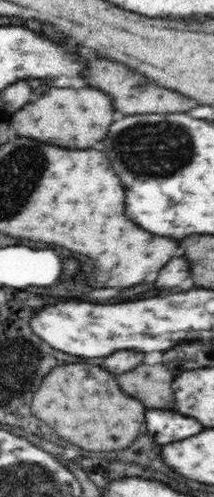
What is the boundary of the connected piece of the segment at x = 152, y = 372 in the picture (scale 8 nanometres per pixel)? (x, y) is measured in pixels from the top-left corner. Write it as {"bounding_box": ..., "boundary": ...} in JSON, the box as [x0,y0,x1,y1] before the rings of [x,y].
{"bounding_box":[117,364,175,410],"boundary":[[[141,364],[135,370],[117,376],[119,378],[119,386],[121,390],[125,390],[127,394],[133,394],[133,398],[141,398],[141,402],[147,408],[165,408],[165,410],[173,410],[175,408],[175,398],[173,398],[173,374],[167,366],[163,364],[155,364],[155,366],[147,366]]]}

